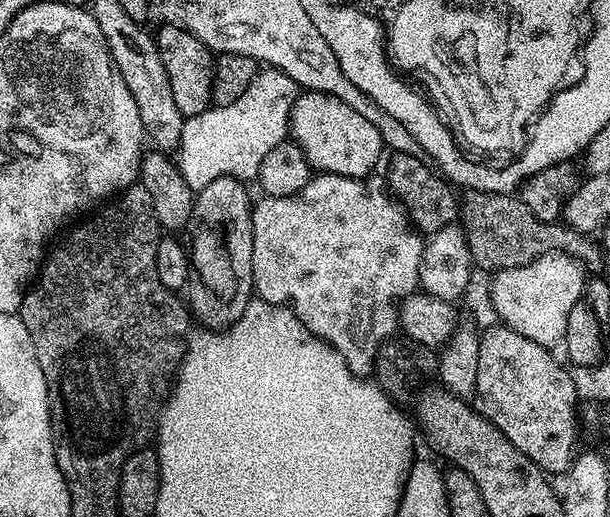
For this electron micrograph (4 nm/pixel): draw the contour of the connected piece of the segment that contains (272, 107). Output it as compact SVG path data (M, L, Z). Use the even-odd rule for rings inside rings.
M274 68L260 69L253 84L249 84L233 104L212 105L205 112L184 121L178 149L203 150L212 173L242 182L252 181L258 177L265 156L269 156L269 152L288 137L291 109L300 93L301 87L285 72Z

